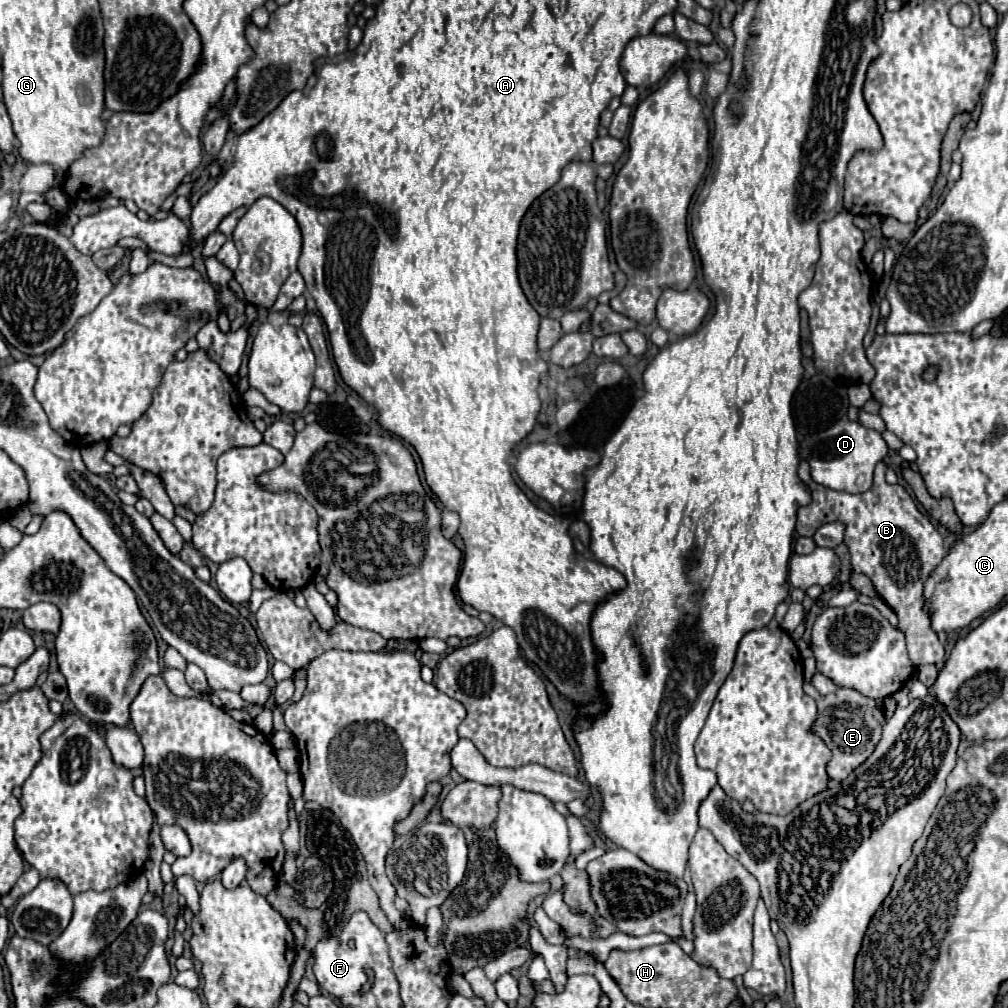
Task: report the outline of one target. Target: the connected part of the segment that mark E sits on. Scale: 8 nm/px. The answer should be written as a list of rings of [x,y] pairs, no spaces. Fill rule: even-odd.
[[[805,683],[803,691],[817,703],[817,719],[811,727],[811,733],[819,735],[819,739],[823,739],[823,743],[833,753],[831,761],[827,763],[827,775],[835,781],[843,781],[855,767],[859,767],[873,753],[877,741],[881,739],[881,729],[887,721],[881,703],[863,697],[855,689],[837,689],[829,695],[821,695],[817,689],[813,689],[811,683]]]

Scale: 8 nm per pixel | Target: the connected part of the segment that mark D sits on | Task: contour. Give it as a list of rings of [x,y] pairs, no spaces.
[[[839,421],[831,427],[805,435],[799,441],[799,457],[809,463],[811,477],[815,483],[845,491],[845,493],[865,493],[873,481],[873,469],[887,455],[887,443],[881,433],[863,427],[857,421]]]

